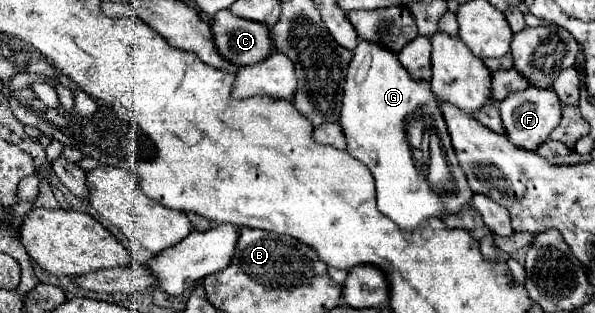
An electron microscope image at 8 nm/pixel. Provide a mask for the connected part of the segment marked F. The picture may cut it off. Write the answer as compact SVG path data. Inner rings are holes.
M529 87L525 91L509 93L509 97L505 97L499 105L499 113L503 119L503 127L507 131L507 137L515 147L527 149L527 151L537 151L537 147L561 123L561 109L563 109L563 103L559 101L557 93L553 93L553 89L541 89L541 87Z

